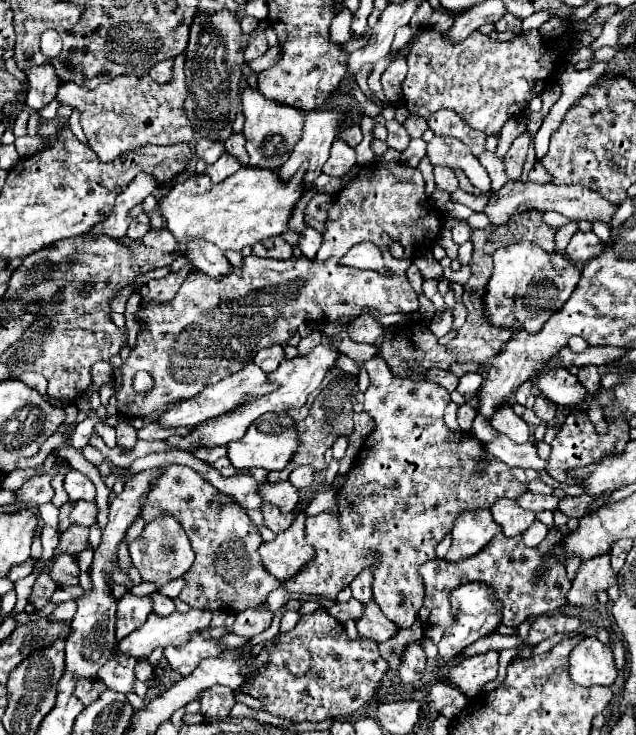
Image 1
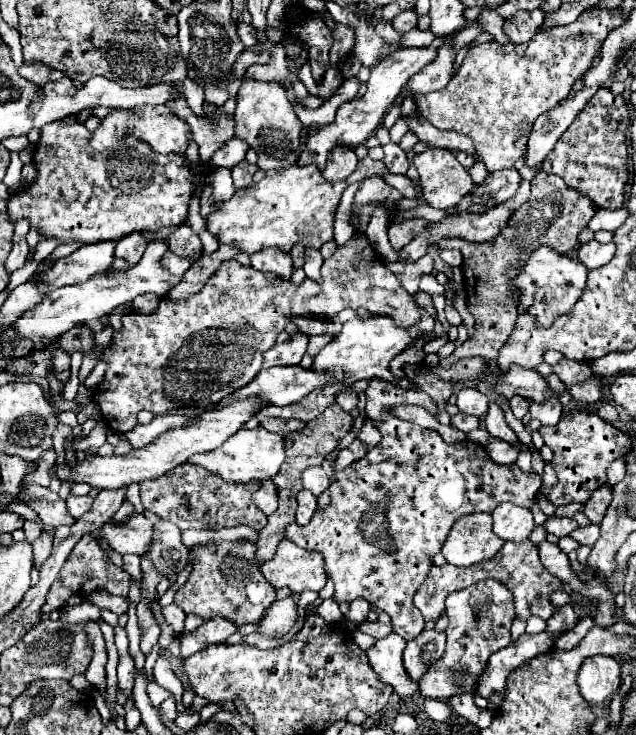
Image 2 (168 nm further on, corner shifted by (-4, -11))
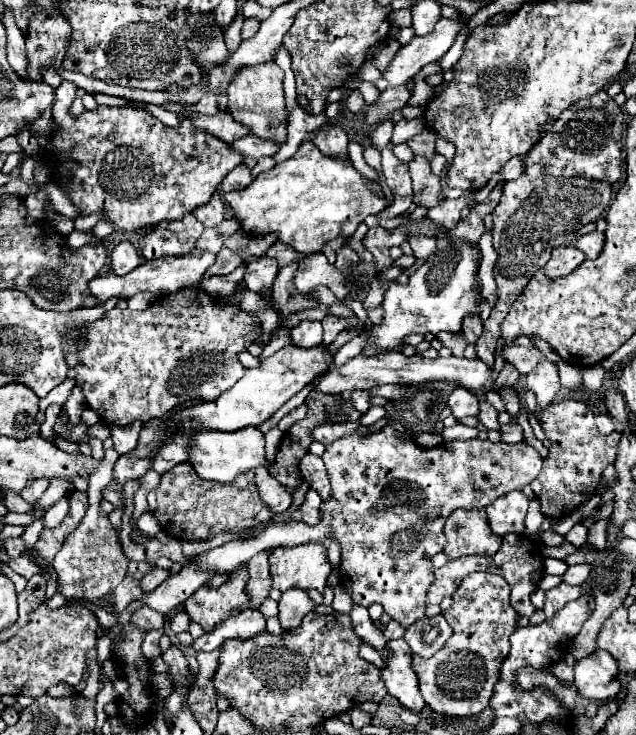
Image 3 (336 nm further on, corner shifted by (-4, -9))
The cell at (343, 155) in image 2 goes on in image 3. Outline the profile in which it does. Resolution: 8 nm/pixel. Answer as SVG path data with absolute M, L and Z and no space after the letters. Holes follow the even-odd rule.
M324 124L316 130L312 136L312 142L318 146L318 150L330 158L348 160L348 136L342 128L342 124Z

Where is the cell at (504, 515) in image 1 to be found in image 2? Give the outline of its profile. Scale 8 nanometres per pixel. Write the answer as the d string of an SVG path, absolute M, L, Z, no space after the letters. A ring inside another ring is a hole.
M512 502L498 504L498 508L494 508L492 512L492 518L494 518L494 534L502 540L522 542L534 530L532 512Z

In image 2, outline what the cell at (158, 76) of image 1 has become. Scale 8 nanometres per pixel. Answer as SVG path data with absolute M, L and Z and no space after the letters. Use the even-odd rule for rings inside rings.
M178 98L174 102L166 104L180 120L186 120L186 124L190 124L190 132L194 142L200 148L200 158L204 162L210 160L210 156L222 148L222 144L226 144L226 140L234 138L234 118L220 114L214 118L208 116L196 116L184 98Z

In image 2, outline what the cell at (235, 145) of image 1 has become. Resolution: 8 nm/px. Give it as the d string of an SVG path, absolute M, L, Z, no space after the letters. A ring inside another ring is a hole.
M242 160L240 164L236 164L234 168L232 168L232 178L234 178L234 188L248 188L250 184L252 184L252 176L254 176L254 172L258 170L258 166L252 166L252 164L248 164L246 160Z

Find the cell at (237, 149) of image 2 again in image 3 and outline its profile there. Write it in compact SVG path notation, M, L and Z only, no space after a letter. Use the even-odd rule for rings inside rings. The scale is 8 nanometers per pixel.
M252 134L242 136L240 140L230 144L232 150L236 150L238 154L242 154L244 158L262 158L262 156L274 156L278 152L278 146L270 146L270 142L262 142L258 138L254 138Z

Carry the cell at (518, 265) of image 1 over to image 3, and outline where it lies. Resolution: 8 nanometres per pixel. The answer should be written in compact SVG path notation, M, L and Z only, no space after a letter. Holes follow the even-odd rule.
M574 246L554 248L548 264L544 266L544 272L550 280L556 280L556 278L562 278L562 276L568 276L570 272L574 272L584 260L586 260L586 256L582 252L578 252Z

